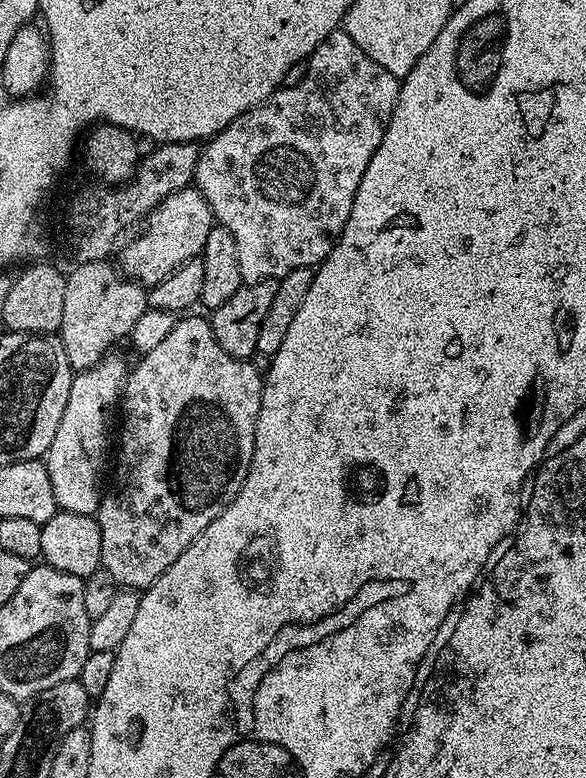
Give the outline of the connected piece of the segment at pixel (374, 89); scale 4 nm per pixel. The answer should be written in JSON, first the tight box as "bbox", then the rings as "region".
{"bbox":[194,30,401,284],"region":[[[343,30],[329,34],[312,51],[312,55],[308,57],[306,63],[308,69],[302,82],[298,82],[298,86],[277,88],[273,96],[266,98],[258,106],[246,110],[238,118],[234,118],[234,122],[230,122],[230,126],[226,126],[217,136],[211,137],[200,148],[194,187],[204,195],[206,202],[210,202],[210,210],[215,223],[226,226],[226,230],[230,230],[230,234],[234,234],[234,242],[238,246],[238,266],[245,284],[274,280],[290,274],[290,270],[298,270],[299,268],[315,269],[328,257],[330,250],[335,246],[336,240],[346,226],[346,218],[350,218],[350,210],[354,206],[354,194],[358,194],[358,182],[362,182],[362,174],[366,174],[366,166],[370,166],[370,158],[374,158],[374,150],[378,150],[386,126],[394,114],[394,106],[398,102],[401,85],[398,77],[390,74],[390,70],[382,70],[382,66],[378,66],[378,62],[374,62],[374,58],[366,58],[366,54],[362,54],[362,50],[358,50],[354,38],[350,38],[350,34],[346,34]]]}

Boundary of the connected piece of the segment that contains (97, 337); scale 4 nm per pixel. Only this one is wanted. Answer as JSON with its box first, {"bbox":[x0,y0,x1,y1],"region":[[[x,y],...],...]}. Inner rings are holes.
{"bbox":[58,260,149,370],"region":[[[85,260],[75,266],[66,276],[66,299],[58,335],[72,369],[83,370],[101,359],[115,340],[123,336],[125,339],[149,306],[145,285],[125,276],[115,263]]]}

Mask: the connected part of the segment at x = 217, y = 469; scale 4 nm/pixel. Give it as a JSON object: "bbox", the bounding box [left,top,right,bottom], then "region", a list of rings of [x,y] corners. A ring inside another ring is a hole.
{"bbox":[95,314,264,589],"region":[[[196,314],[181,315],[176,321],[174,330],[170,330],[170,334],[166,334],[165,340],[160,345],[154,346],[154,350],[143,353],[136,365],[134,363],[131,365],[128,379],[124,382],[122,393],[124,417],[120,420],[120,461],[116,464],[116,477],[112,480],[112,489],[109,492],[107,489],[101,495],[100,508],[95,514],[98,526],[102,530],[100,567],[107,570],[110,578],[114,578],[114,582],[120,588],[146,589],[163,572],[170,570],[170,566],[174,566],[174,562],[178,562],[180,555],[192,545],[194,538],[198,538],[198,534],[202,534],[202,530],[206,530],[206,526],[210,526],[210,522],[214,522],[214,518],[218,518],[218,514],[222,514],[222,510],[226,510],[226,506],[230,506],[230,502],[234,502],[234,498],[238,494],[238,490],[242,490],[242,482],[246,482],[246,474],[250,470],[250,462],[254,454],[254,434],[258,422],[258,410],[264,389],[261,369],[259,372],[252,360],[239,360],[226,354],[226,350],[222,350],[222,346],[218,346],[218,338],[214,338],[211,319],[204,317],[203,320],[200,316],[192,315]]]}

